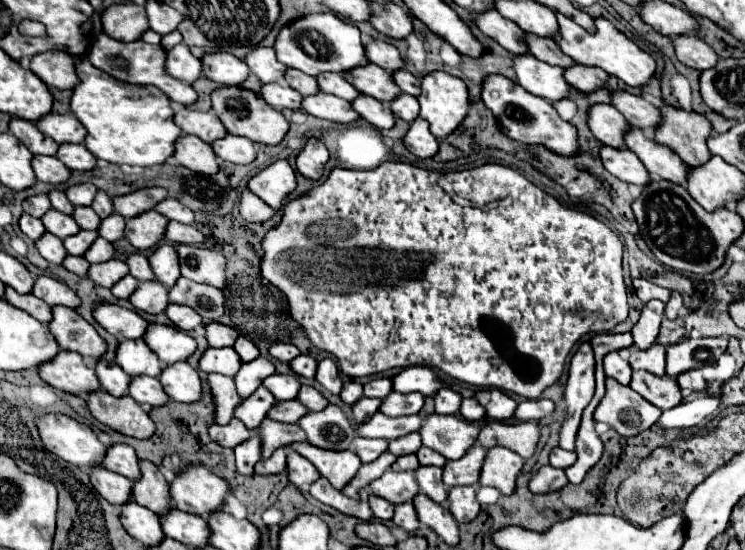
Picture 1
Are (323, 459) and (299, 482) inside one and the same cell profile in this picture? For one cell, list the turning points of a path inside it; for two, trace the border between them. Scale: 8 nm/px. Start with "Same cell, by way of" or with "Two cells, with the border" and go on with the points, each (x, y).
Two cells, with the border (288, 449), (295, 450), (299, 455), (312, 462), (318, 469), (318, 472), (320, 472), (321, 477)

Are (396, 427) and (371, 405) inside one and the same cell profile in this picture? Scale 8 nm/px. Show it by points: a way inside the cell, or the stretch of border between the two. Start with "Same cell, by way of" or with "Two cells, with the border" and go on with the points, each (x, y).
Two cells, with the border (356, 425), (365, 424), (368, 420), (370, 420), (372, 416), (374, 416), (375, 413), (378, 413), (379, 411)

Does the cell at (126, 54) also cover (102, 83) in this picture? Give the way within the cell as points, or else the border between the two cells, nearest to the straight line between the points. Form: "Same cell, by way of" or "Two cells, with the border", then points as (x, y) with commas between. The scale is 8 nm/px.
Two cells, with the border (87, 57), (96, 68), (113, 76), (116, 80), (120, 80), (120, 82), (142, 86), (157, 86), (170, 98), (172, 103)

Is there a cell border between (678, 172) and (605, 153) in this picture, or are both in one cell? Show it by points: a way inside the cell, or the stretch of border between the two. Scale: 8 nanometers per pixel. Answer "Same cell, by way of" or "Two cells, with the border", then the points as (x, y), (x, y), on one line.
Two cells, with the border (627, 149), (636, 153), (636, 156), (640, 158), (646, 170), (650, 173), (653, 181)

